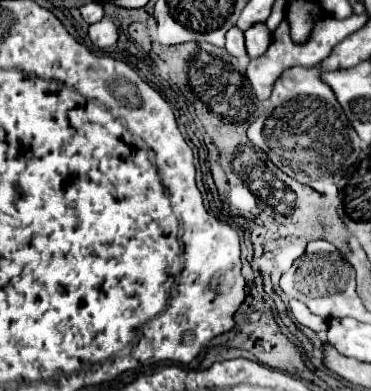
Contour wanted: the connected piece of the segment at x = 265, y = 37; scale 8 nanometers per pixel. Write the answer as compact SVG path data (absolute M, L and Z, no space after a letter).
M253 24L251 30L245 32L245 50L249 58L259 58L269 44L271 44L271 32L265 24Z

